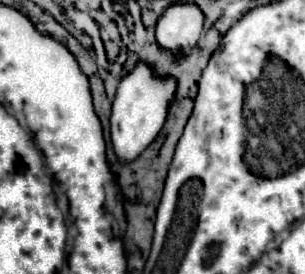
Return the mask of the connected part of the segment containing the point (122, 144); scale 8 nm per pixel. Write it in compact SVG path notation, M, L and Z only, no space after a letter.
M139 60L135 68L121 78L111 112L111 144L119 160L135 160L161 132L169 106L175 100L177 80L173 76L157 76L153 66Z

